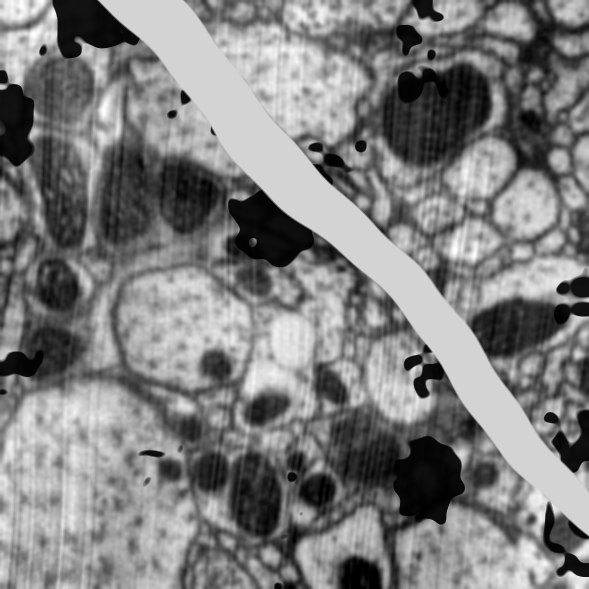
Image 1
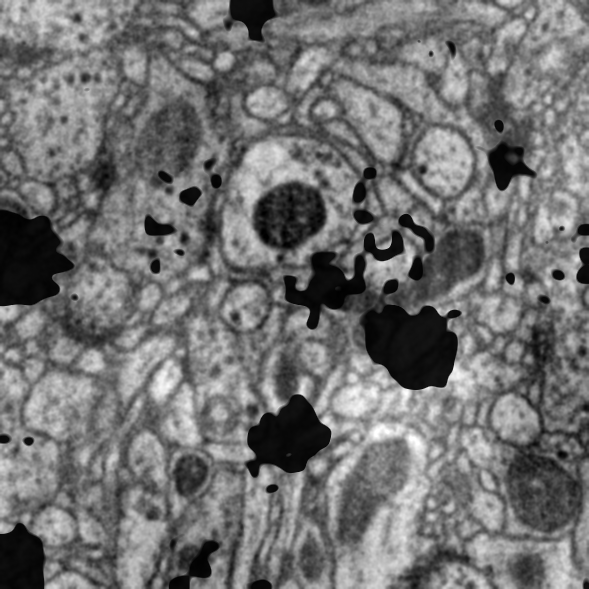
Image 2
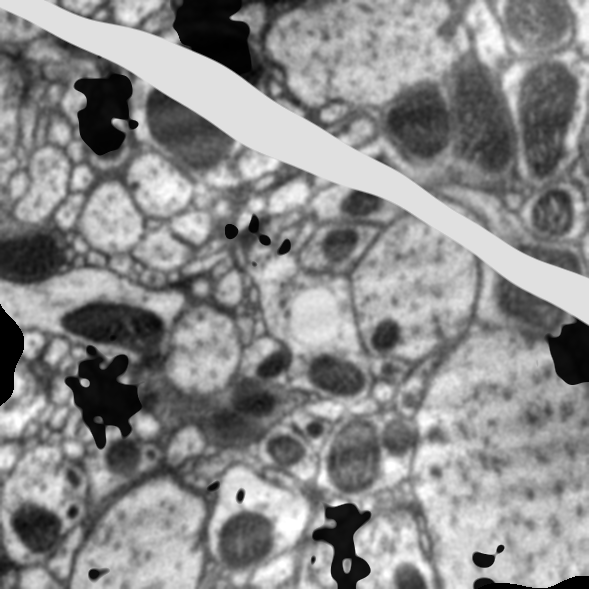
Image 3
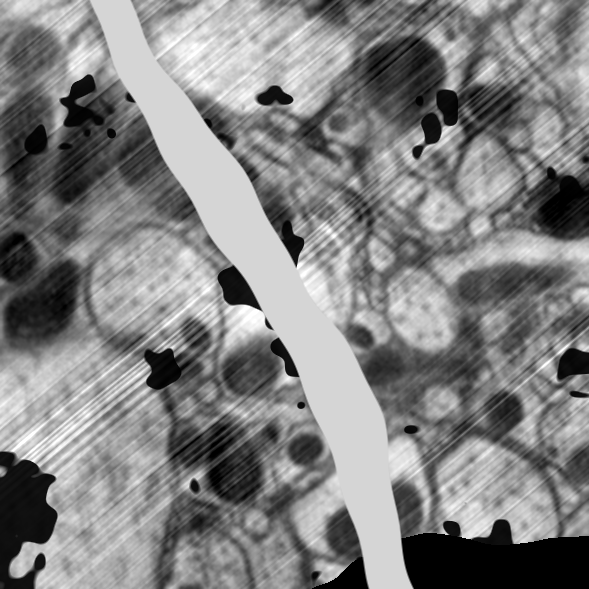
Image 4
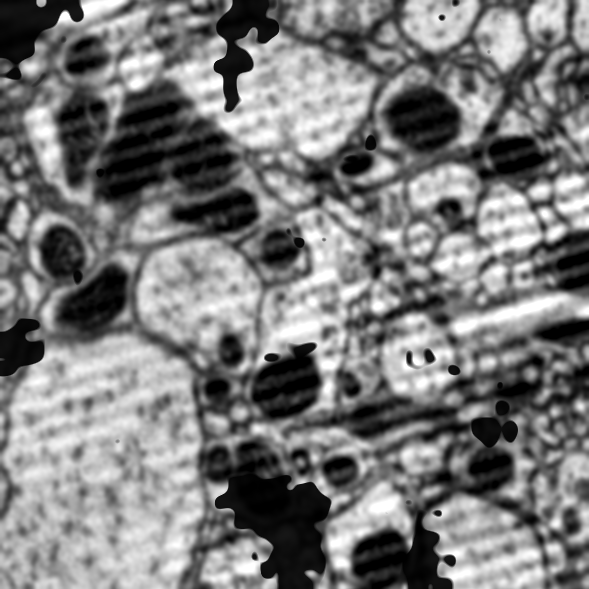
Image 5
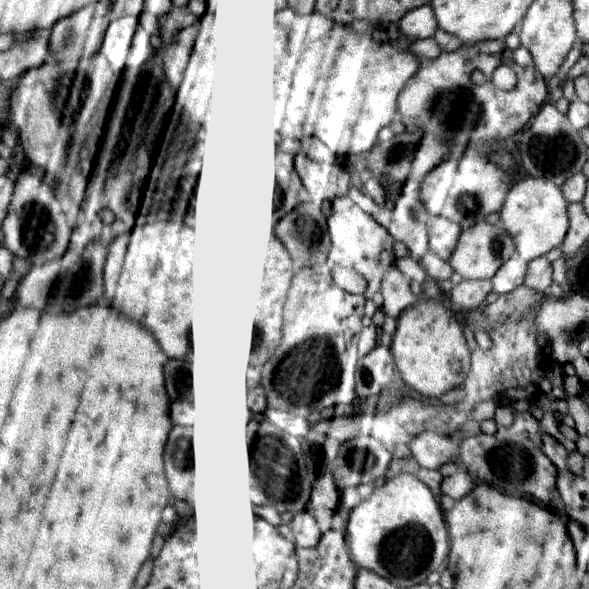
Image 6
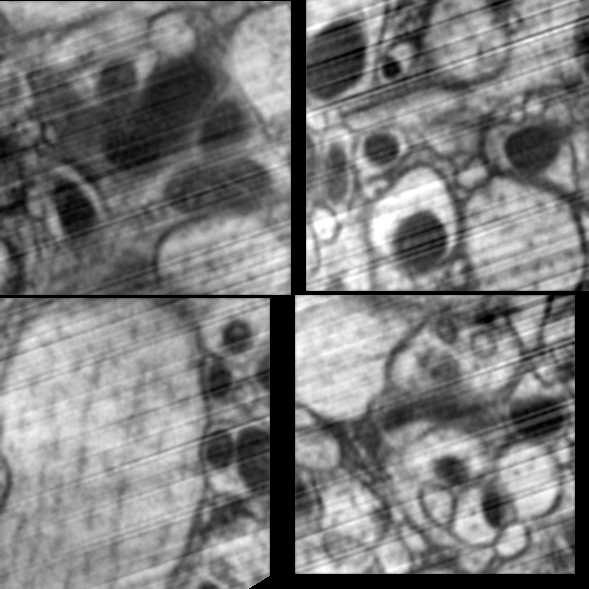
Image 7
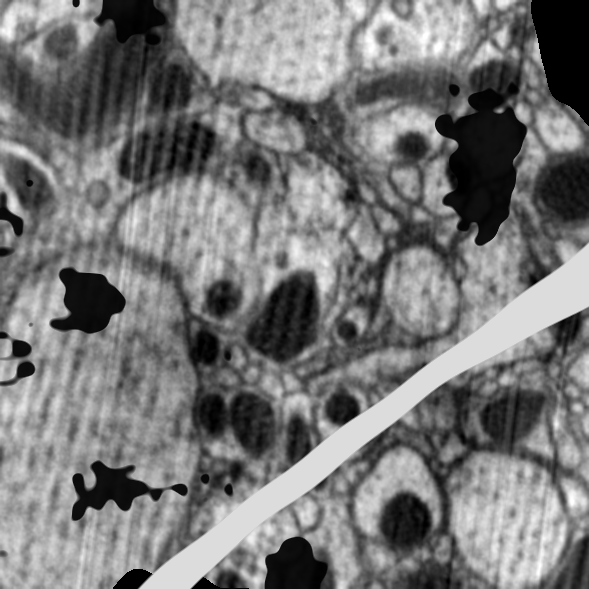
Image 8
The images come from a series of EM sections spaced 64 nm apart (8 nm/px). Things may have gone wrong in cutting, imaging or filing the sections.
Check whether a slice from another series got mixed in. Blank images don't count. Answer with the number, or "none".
2

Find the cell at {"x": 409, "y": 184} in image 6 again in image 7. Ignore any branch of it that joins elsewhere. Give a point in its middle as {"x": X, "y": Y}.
{"x": 408, "y": 494}

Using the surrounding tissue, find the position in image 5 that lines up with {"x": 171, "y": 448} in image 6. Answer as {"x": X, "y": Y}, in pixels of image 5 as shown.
{"x": 206, "y": 460}

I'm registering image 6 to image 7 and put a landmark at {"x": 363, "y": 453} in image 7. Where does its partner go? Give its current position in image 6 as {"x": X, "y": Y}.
{"x": 370, "y": 183}

